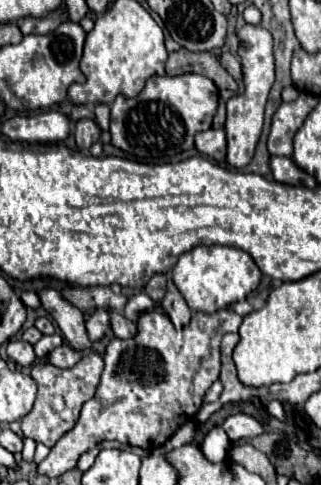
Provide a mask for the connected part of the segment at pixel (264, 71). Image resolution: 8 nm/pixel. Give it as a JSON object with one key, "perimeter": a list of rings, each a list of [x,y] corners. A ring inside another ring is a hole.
{"perimeter":[[[245,24],[237,32],[237,40],[239,40],[239,60],[243,66],[245,92],[241,96],[233,96],[227,102],[225,134],[227,134],[227,162],[229,162],[229,166],[245,168],[251,162],[257,140],[261,136],[263,112],[265,112],[265,102],[267,102],[271,84],[275,80],[275,66],[273,66],[273,38],[267,28]]]}

